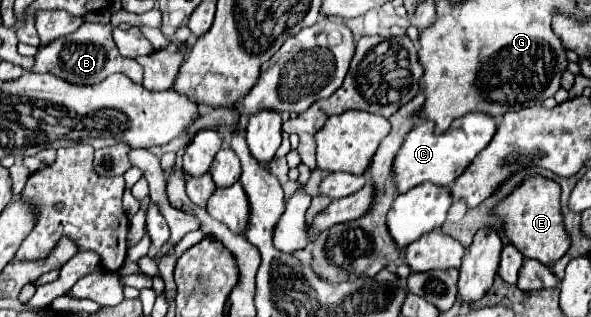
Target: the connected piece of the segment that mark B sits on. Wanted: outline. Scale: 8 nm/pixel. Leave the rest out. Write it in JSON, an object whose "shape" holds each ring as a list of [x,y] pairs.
{"shape":[[[84,22],[76,32],[62,36],[58,40],[52,40],[46,44],[46,48],[40,48],[34,56],[34,66],[30,72],[50,72],[70,84],[90,86],[102,82],[110,74],[124,74],[134,82],[142,82],[142,66],[136,60],[122,58],[112,42],[112,26],[110,24],[96,24],[96,22]]]}

